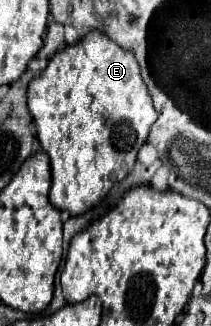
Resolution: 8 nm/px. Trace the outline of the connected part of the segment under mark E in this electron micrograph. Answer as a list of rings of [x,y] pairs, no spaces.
[[[90,31],[78,43],[56,51],[40,77],[30,81],[30,101],[38,141],[50,157],[52,189],[50,203],[72,215],[82,215],[94,207],[114,183],[122,181],[134,167],[138,149],[146,143],[150,125],[156,121],[156,111],[146,83],[140,75],[138,61],[132,51],[122,49],[100,31]]]

